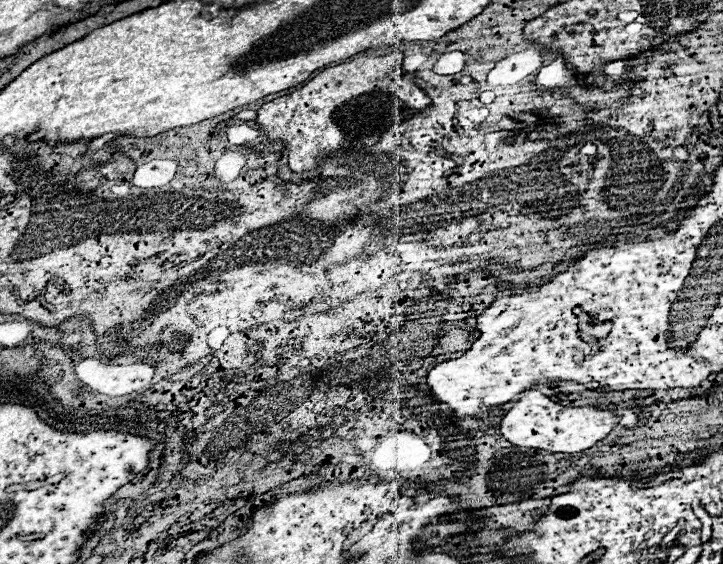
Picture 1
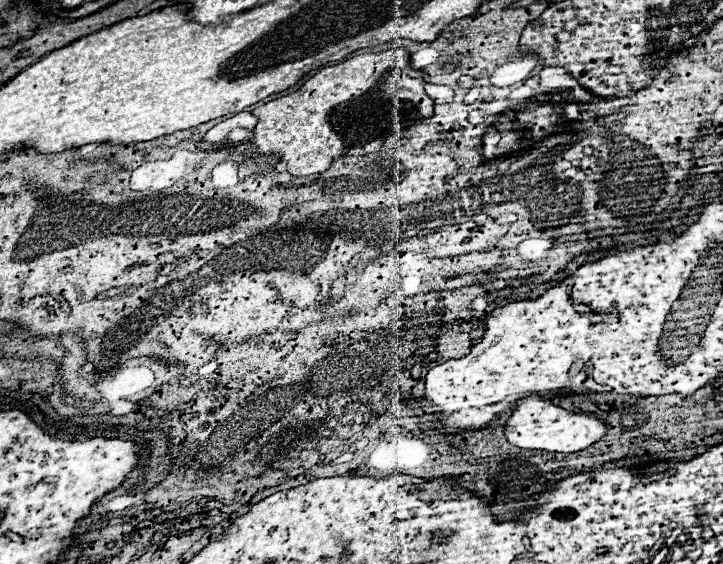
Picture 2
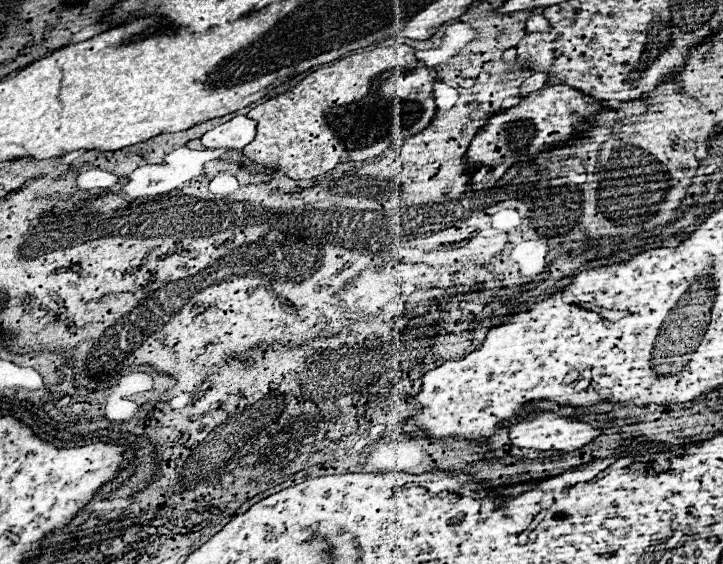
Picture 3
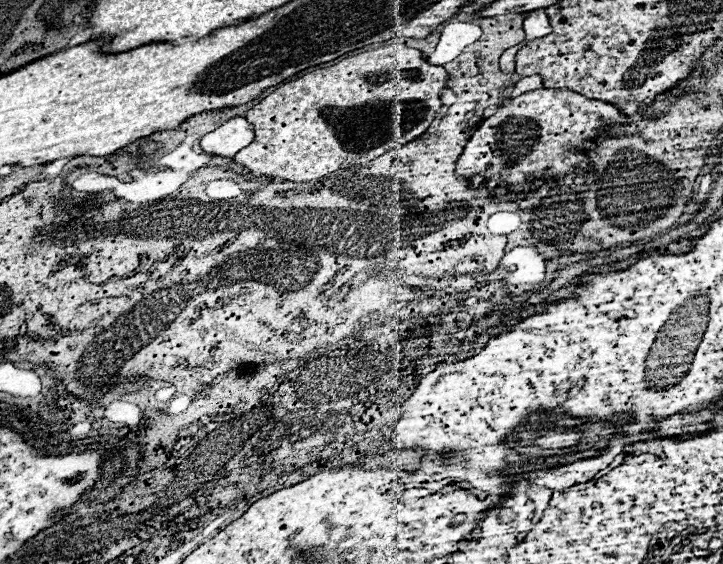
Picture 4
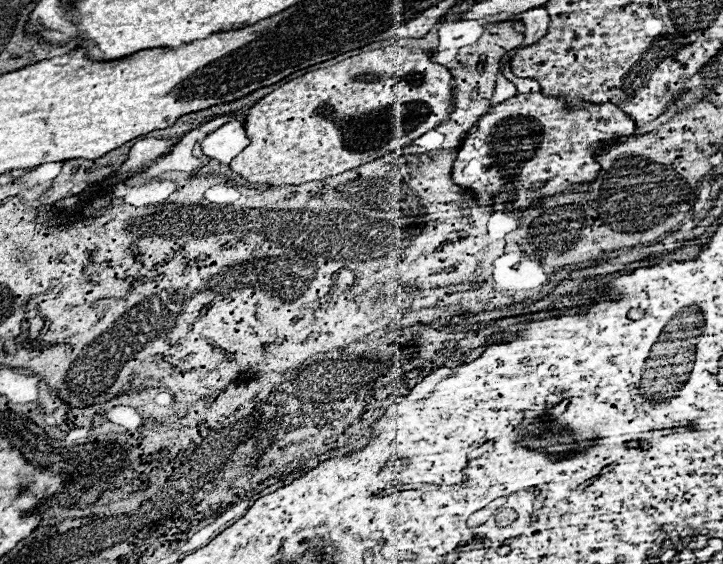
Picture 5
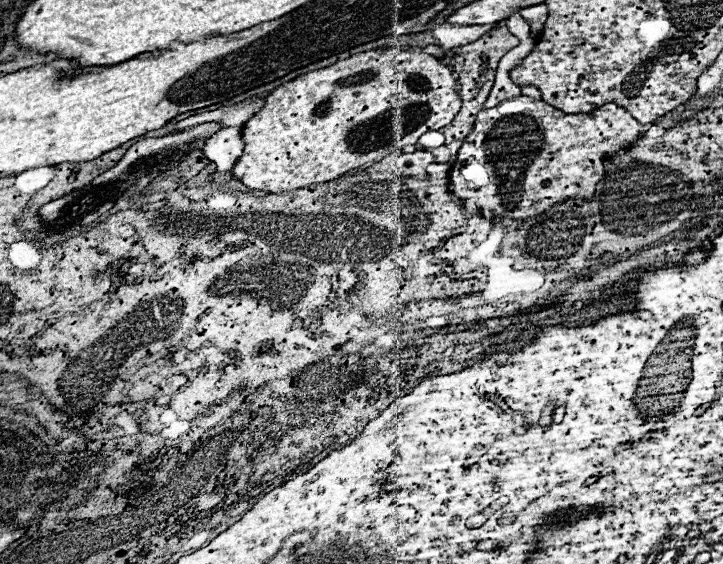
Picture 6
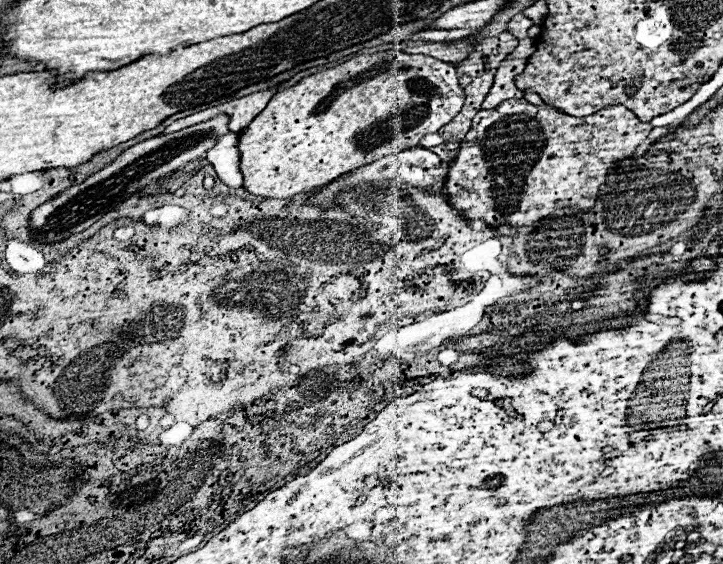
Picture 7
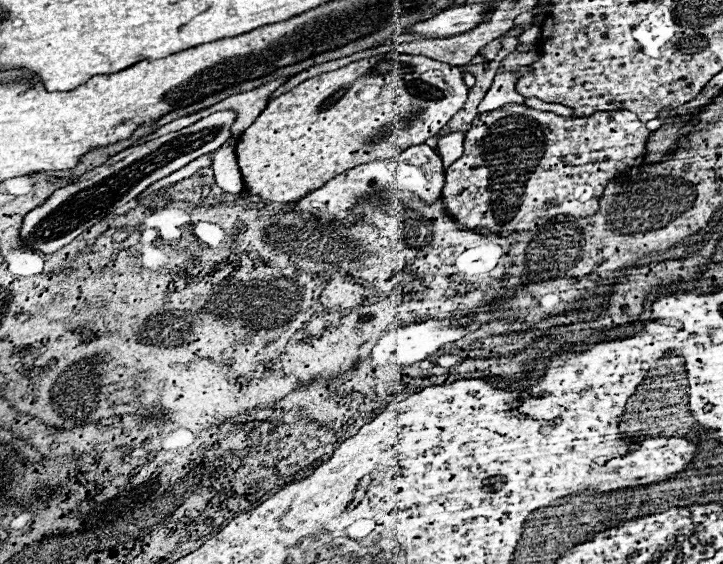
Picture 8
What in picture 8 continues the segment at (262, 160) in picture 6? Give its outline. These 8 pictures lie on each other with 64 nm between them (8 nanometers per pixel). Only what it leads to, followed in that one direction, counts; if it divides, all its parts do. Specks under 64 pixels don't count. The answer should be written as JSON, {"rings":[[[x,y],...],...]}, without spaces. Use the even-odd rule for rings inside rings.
{"rings":[[[404,52],[378,54],[366,60],[352,62],[334,72],[310,78],[290,92],[268,102],[256,122],[238,138],[236,160],[242,172],[244,188],[270,202],[294,202],[312,190],[324,186],[352,166],[394,158],[410,146],[424,144],[436,136],[450,118],[464,106],[468,88],[458,66],[442,64],[426,56],[408,56]]]}

